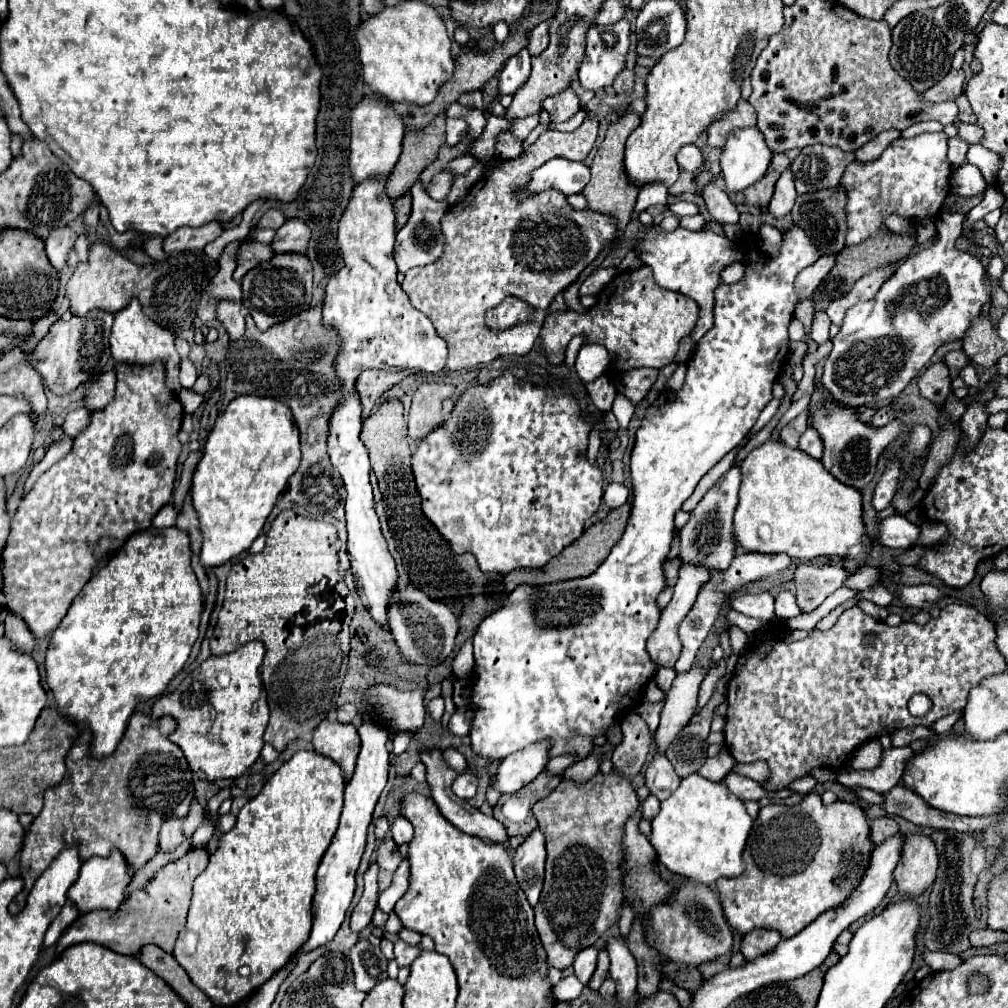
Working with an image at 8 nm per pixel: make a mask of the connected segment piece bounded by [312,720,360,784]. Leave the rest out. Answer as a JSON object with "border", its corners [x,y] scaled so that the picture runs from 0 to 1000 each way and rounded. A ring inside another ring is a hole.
{"border":[[[321,714],[312,724],[312,744],[315,748],[325,750],[331,754],[341,768],[341,778],[345,778],[345,772],[351,766],[351,756],[357,744],[357,732],[351,718],[339,718],[339,716],[327,716]]]}

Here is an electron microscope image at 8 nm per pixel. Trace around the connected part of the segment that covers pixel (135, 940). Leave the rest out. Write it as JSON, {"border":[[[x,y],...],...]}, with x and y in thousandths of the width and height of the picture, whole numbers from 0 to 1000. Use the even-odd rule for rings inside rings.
{"border":[[[196,841],[190,847],[185,847],[173,855],[167,855],[153,873],[139,885],[133,885],[129,893],[117,905],[87,905],[73,913],[73,917],[60,929],[56,937],[56,948],[79,935],[93,935],[103,940],[109,940],[117,946],[135,948],[139,938],[155,937],[165,944],[173,942],[175,931],[185,917],[187,899],[190,893],[190,877],[194,869],[204,861],[206,847]]]}

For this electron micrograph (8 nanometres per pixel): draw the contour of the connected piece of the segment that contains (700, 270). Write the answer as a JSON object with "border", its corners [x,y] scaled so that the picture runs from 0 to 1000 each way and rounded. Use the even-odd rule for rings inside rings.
{"border":[[[645,226],[635,232],[631,250],[637,256],[639,262],[643,262],[649,268],[649,276],[657,286],[671,288],[683,296],[688,296],[694,304],[694,315],[688,323],[685,333],[689,340],[706,325],[706,306],[708,306],[708,288],[716,280],[714,270],[728,262],[736,260],[736,252],[728,246],[726,238],[722,238],[716,232],[708,232],[706,228],[681,228],[671,226],[669,230],[653,230],[651,226]]]}

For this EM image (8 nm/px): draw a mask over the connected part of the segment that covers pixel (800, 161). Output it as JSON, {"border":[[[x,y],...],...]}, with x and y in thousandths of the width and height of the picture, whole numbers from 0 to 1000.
{"border":[[[800,145],[786,159],[784,169],[788,173],[790,190],[804,192],[817,187],[827,187],[837,167],[847,159],[845,151],[835,151],[829,145]]]}

